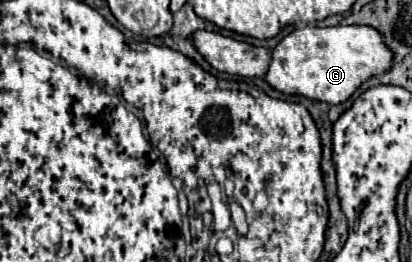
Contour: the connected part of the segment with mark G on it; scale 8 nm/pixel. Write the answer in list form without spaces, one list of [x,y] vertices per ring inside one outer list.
[[[298,26],[288,36],[284,36],[270,52],[272,52],[272,60],[268,64],[266,82],[274,90],[284,94],[300,94],[328,104],[346,102],[364,80],[386,72],[392,64],[392,52],[386,48],[380,32],[370,26],[332,26],[332,28]]]

